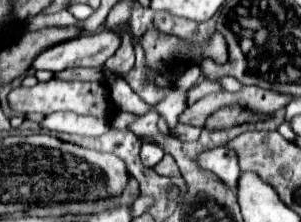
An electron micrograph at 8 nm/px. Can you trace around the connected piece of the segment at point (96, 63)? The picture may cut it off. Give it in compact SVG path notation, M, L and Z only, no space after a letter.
M113 31L95 35L79 35L75 39L51 45L33 59L33 69L61 71L67 67L95 67L99 69L121 45L121 37Z

